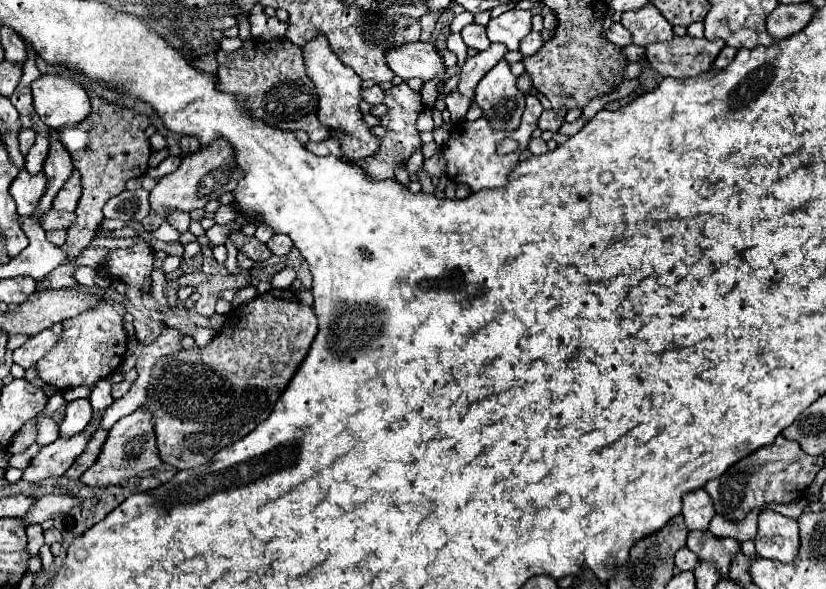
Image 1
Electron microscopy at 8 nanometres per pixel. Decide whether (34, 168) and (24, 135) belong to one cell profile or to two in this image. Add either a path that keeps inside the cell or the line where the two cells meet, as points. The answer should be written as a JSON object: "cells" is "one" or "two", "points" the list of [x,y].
{"cells":"two","points":[[25,155],[27,155],[27,152],[31,149],[31,146],[33,146],[33,144],[35,143],[36,132],[35,130],[33,130],[32,127]]}

